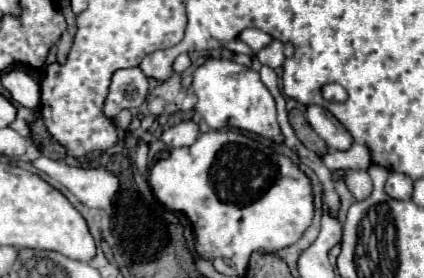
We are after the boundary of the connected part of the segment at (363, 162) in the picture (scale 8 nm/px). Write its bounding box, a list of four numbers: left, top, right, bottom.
[322,144,370,170]

